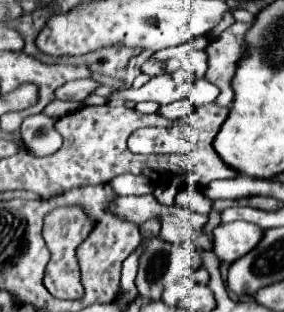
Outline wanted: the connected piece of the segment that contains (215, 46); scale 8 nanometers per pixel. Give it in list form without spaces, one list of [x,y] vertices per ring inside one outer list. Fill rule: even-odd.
[[[233,23],[205,47],[205,53],[209,57],[205,79],[219,89],[215,103],[221,107],[229,107],[229,103],[233,101],[231,77],[235,73],[237,61],[243,57],[243,35],[247,29],[249,23]]]

